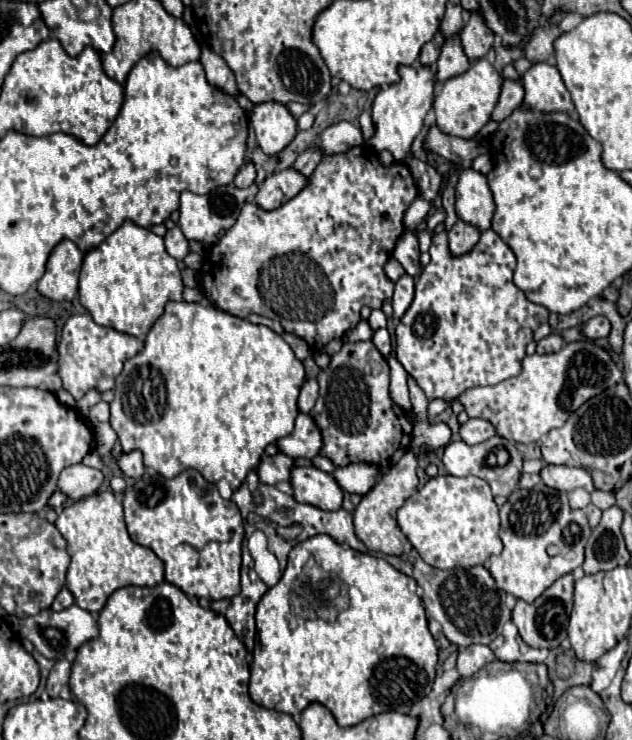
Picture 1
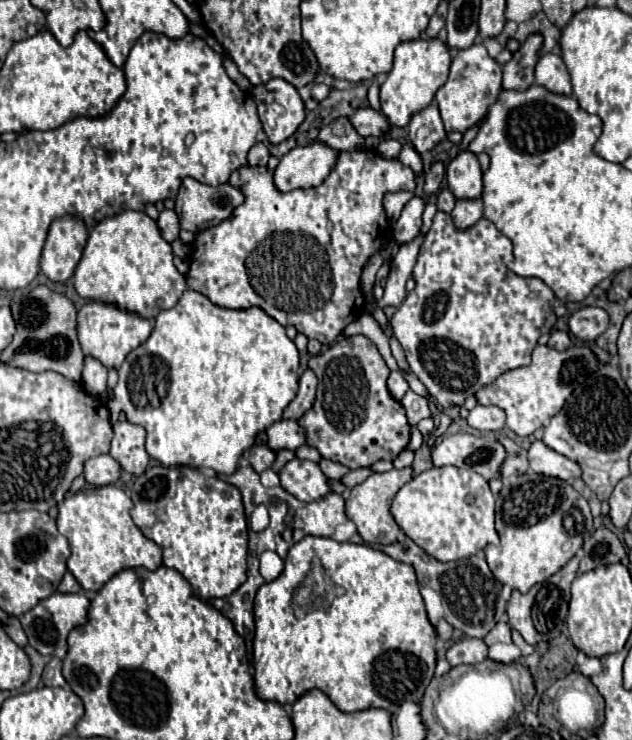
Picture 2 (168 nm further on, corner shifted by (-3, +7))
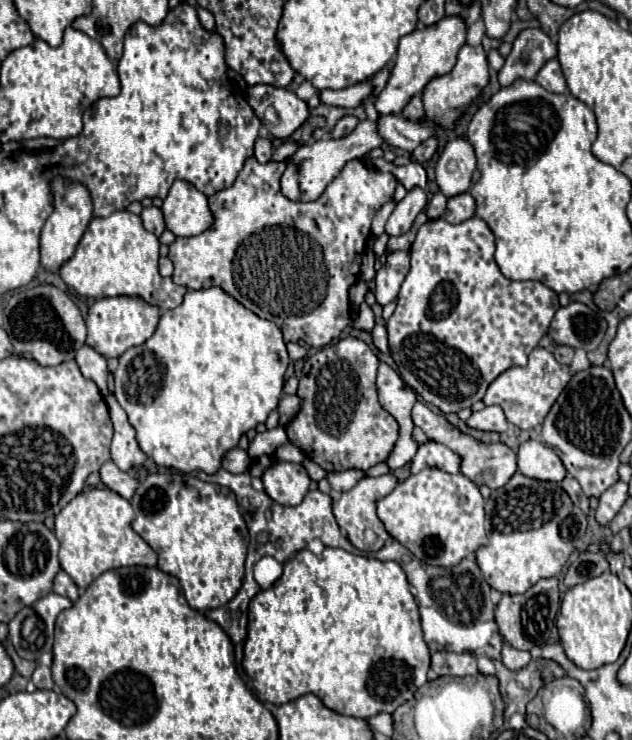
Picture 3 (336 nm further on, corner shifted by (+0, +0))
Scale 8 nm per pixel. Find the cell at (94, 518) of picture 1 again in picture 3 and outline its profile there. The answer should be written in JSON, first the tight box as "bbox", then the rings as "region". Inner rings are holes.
{"bbox":[56,488,156,588],"region":[[[88,488],[82,490],[76,498],[72,498],[56,516],[56,538],[60,542],[60,566],[62,570],[78,584],[78,588],[86,588],[94,582],[102,572],[114,570],[120,566],[156,566],[156,552],[132,530],[134,510],[126,498],[108,490],[108,488]]]}

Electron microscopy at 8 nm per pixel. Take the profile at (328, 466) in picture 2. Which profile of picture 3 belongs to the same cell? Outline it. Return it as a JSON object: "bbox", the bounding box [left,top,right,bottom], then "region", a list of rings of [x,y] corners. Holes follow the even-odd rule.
{"bbox":[302,458,326,482],"region":[[[308,458],[302,462],[302,466],[306,468],[306,472],[308,472],[310,480],[316,480],[316,482],[318,482],[318,480],[322,480],[322,478],[326,476],[326,472],[324,472],[316,462],[312,462],[312,460],[308,460]]]}

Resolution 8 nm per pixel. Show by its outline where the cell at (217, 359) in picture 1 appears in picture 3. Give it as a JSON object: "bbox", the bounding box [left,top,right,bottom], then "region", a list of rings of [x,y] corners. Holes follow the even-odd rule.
{"bbox":[114,288,290,474],"region":[[[222,288],[188,290],[178,308],[160,316],[156,332],[144,344],[132,346],[120,356],[114,372],[114,394],[136,430],[142,452],[150,460],[180,472],[204,470],[214,474],[222,456],[238,446],[240,436],[266,422],[268,414],[278,406],[288,364],[290,358],[276,324],[256,316]]]}

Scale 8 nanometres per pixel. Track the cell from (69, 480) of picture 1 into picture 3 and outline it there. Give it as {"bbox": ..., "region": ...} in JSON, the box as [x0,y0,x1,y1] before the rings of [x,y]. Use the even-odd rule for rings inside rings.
{"bbox":[100,462,138,500],"region":[[[106,462],[100,468],[100,478],[102,478],[104,486],[108,486],[114,492],[118,492],[126,500],[130,500],[134,496],[136,488],[138,488],[138,480],[132,474],[122,472],[114,462]]]}

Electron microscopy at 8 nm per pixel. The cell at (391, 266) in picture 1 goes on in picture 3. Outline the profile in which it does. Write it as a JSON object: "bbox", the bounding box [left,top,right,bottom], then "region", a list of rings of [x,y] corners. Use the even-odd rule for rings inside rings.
{"bbox":[349,280,368,307],"region":[[[357,280],[351,287],[349,301],[353,307],[358,307],[365,301],[365,295],[368,291],[368,285],[363,280]]]}

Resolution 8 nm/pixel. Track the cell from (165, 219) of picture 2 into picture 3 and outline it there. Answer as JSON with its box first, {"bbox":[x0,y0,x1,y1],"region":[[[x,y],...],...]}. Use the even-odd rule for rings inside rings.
{"bbox":[140,206,166,236],"region":[[[156,206],[144,208],[144,210],[140,212],[140,218],[142,218],[144,228],[146,228],[148,232],[156,234],[156,236],[160,236],[160,234],[164,232],[164,228],[166,228],[166,226],[164,226],[164,216],[162,216],[160,208],[156,208]]]}

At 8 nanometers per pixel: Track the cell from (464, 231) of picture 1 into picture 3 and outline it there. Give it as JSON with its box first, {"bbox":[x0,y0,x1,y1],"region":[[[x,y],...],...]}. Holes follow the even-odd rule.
{"bbox":[444,192,476,224],"region":[[[468,192],[460,194],[460,196],[452,196],[448,198],[448,208],[444,212],[444,218],[452,224],[458,224],[458,222],[464,222],[468,218],[472,218],[476,212],[476,204],[472,200],[472,196]]]}

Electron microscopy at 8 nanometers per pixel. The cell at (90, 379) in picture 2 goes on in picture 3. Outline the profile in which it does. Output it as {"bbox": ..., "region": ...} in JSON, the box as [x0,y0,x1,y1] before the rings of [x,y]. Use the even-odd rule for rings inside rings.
{"bbox":[76,344,108,396],"region":[[[84,344],[80,348],[80,352],[76,354],[76,362],[82,370],[82,374],[88,378],[88,380],[94,380],[102,392],[102,396],[106,396],[108,388],[106,388],[106,376],[108,376],[108,366],[106,366],[106,358],[96,352],[92,346]]]}

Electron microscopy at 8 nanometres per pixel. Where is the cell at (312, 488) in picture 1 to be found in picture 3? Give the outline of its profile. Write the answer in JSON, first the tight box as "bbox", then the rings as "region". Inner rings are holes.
{"bbox":[262,462,310,506],"region":[[[274,462],[262,474],[264,492],[282,506],[298,506],[308,492],[310,478],[302,464]]]}

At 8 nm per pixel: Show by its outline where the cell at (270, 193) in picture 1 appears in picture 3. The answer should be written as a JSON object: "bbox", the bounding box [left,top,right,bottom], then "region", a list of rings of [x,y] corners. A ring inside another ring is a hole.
{"bbox":[282,120,384,202],"region":[[[364,120],[356,126],[356,130],[344,138],[330,138],[330,140],[318,140],[314,144],[304,144],[300,150],[288,158],[288,168],[282,174],[282,194],[294,202],[312,202],[316,200],[324,188],[338,176],[342,166],[354,158],[362,158],[374,148],[380,148],[384,144],[376,122]]]}

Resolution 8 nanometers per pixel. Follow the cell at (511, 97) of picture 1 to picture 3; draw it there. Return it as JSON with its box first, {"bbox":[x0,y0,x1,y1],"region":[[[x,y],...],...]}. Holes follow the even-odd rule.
{"bbox":[498,28,556,86],"region":[[[540,28],[522,30],[506,58],[506,64],[498,72],[500,86],[510,86],[514,80],[534,80],[544,62],[556,58],[556,44]]]}

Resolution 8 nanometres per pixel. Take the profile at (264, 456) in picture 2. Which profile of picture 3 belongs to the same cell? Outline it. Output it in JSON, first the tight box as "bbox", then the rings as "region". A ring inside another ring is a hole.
{"bbox":[222,448,250,474],"region":[[[232,448],[224,454],[222,458],[222,468],[232,472],[232,474],[240,474],[240,472],[246,472],[250,466],[250,458],[246,454],[246,450],[240,450],[240,448]]]}

